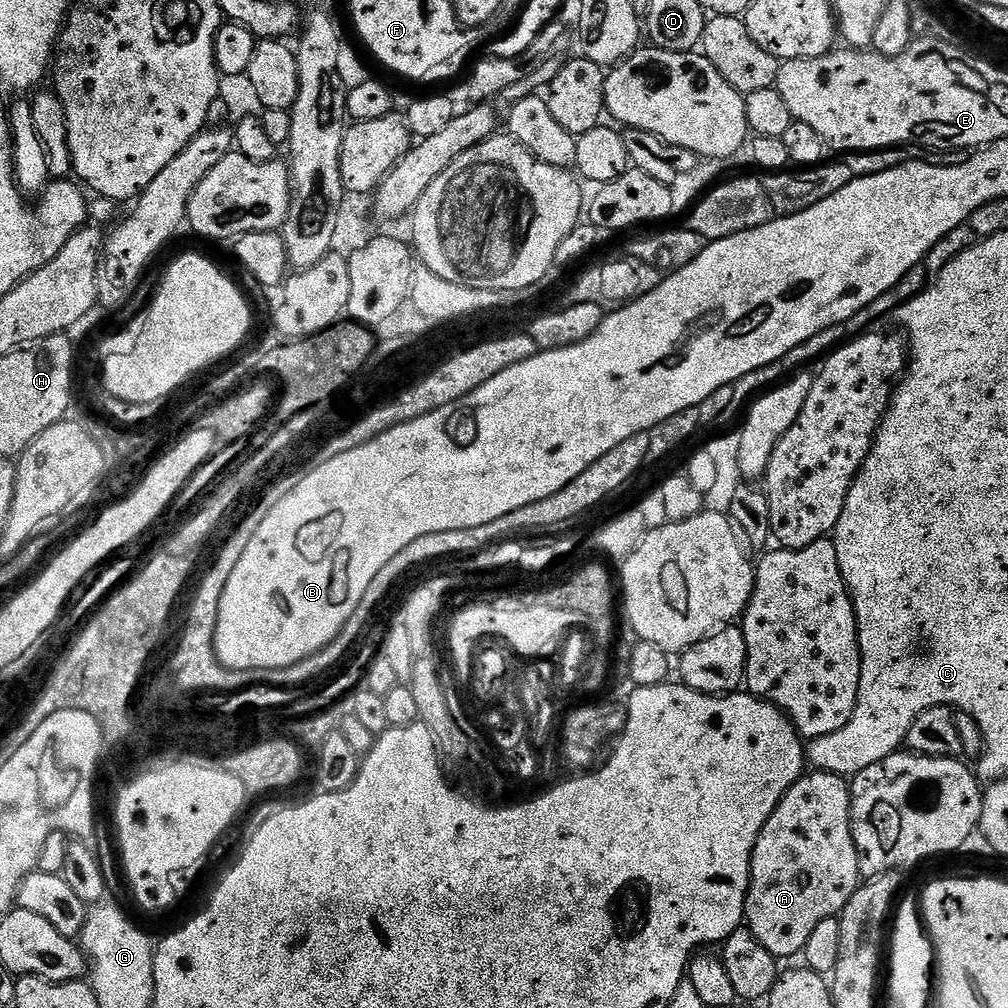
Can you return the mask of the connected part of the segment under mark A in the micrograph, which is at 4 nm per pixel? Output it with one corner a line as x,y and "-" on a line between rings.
809,771
790,786
774,814
770,814
762,834
758,834
758,842
752,851
752,877
748,883
744,918
754,938
758,938
774,957
799,957
818,922
831,916
839,917
854,890
862,883
860,859
852,837
851,797
850,784
845,777

